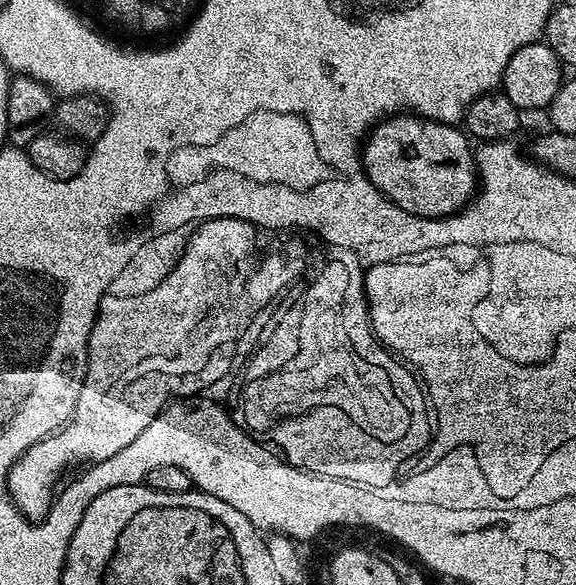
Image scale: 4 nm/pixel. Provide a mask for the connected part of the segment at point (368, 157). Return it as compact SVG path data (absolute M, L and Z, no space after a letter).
M395 113L383 118L365 136L360 158L366 175L393 203L400 205L400 209L421 219L445 219L462 210L480 187L476 155L472 147L470 151L469 142L471 140L467 132L457 126L438 123L435 119L424 119L413 113Z

